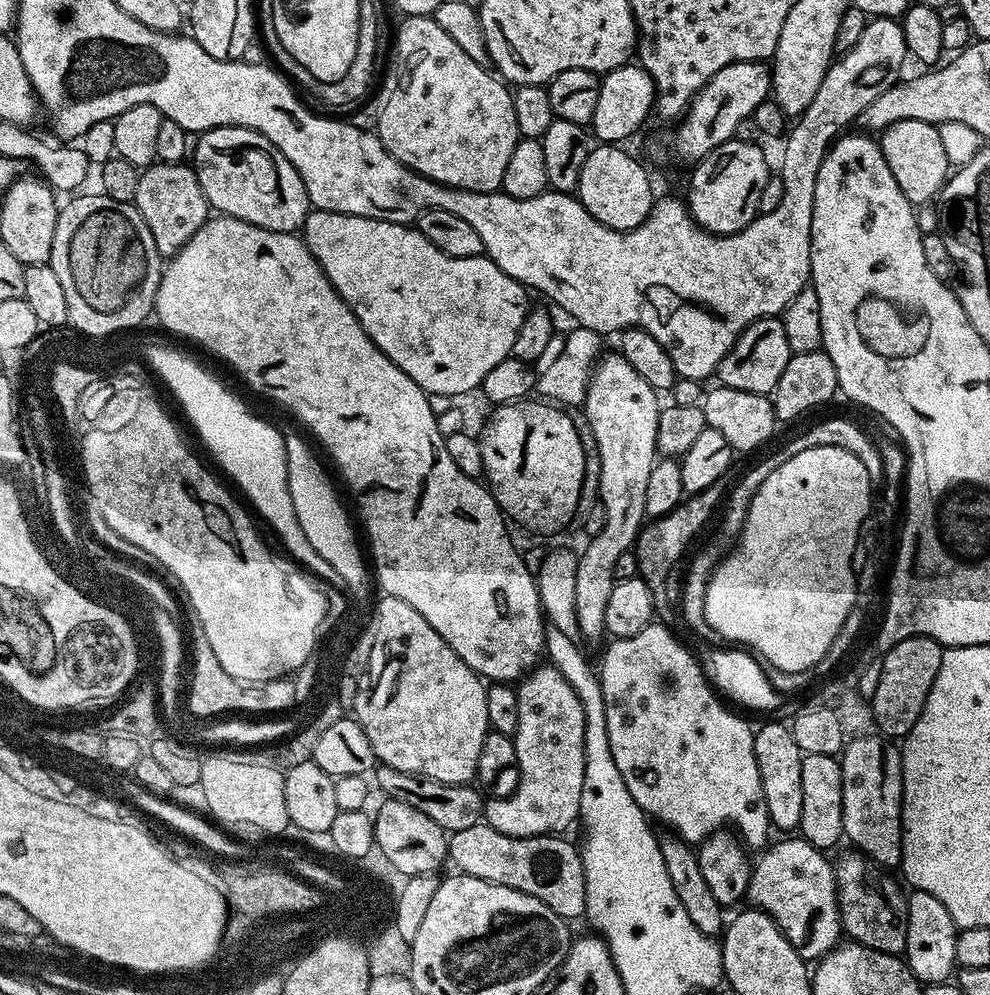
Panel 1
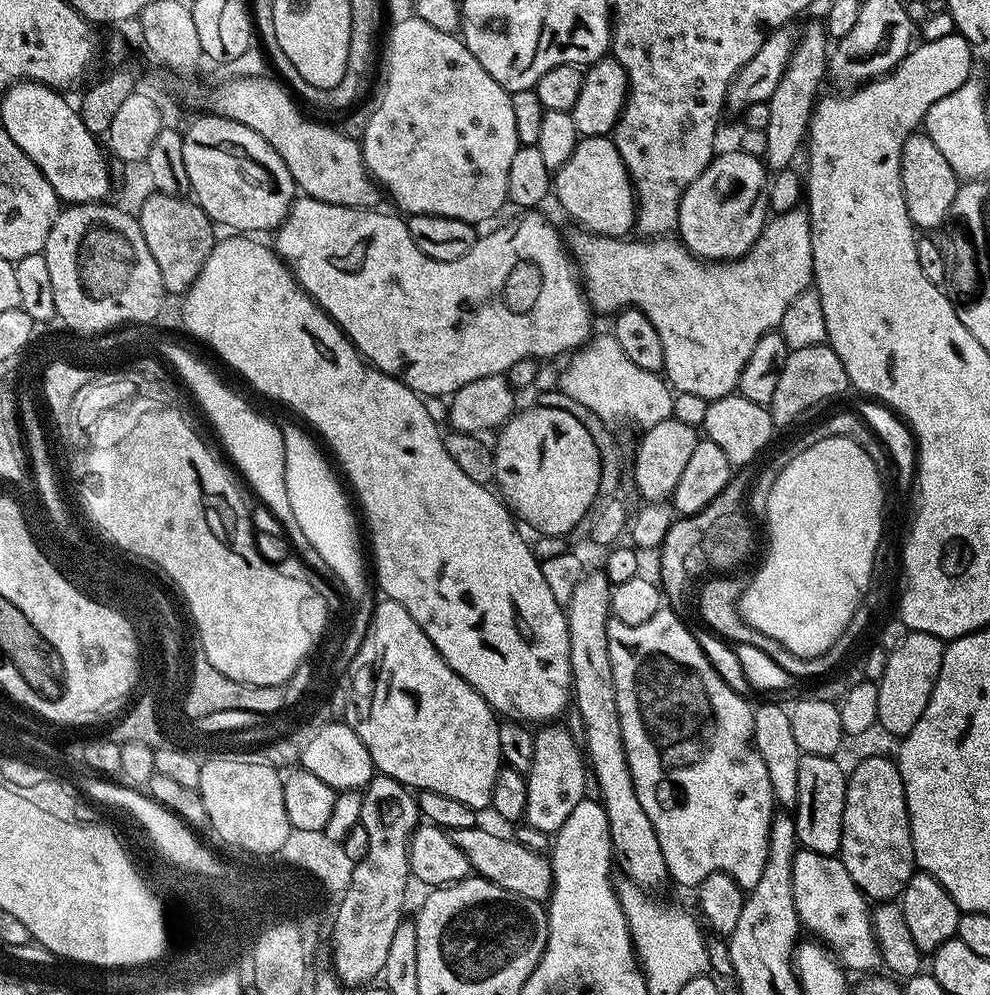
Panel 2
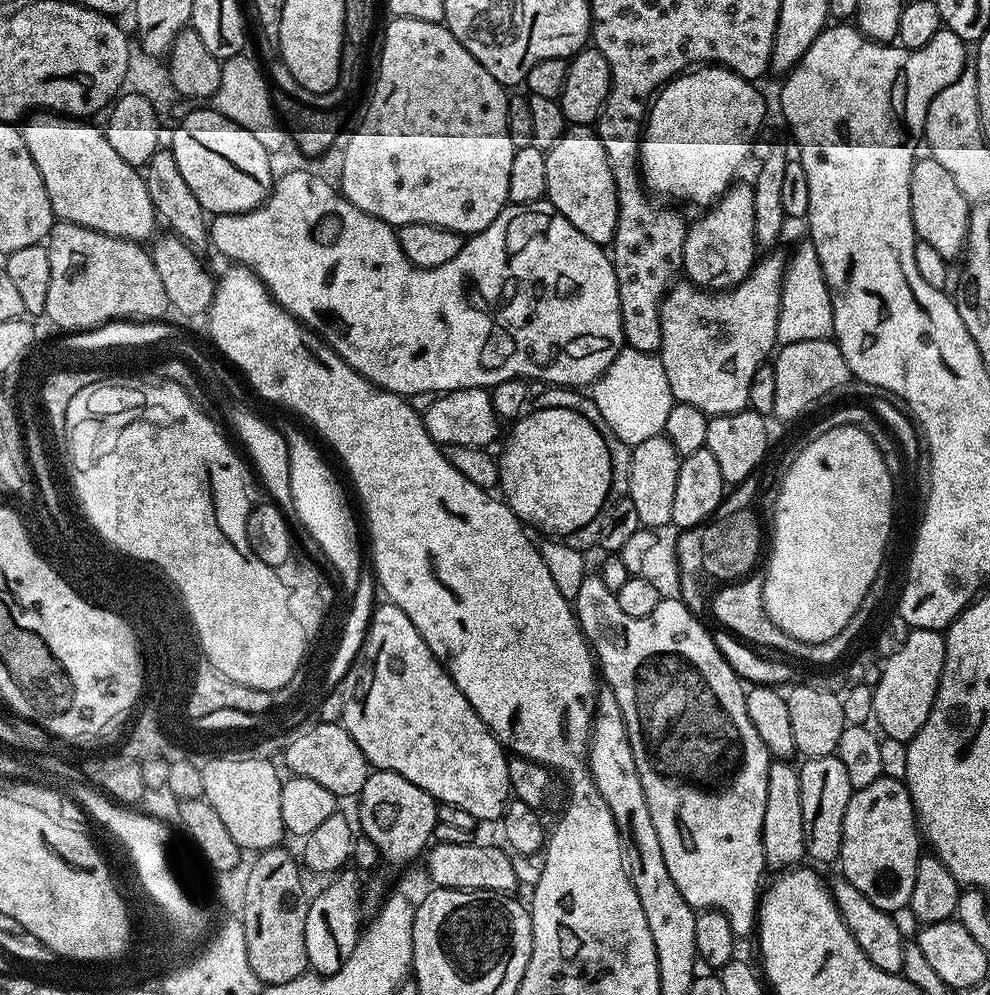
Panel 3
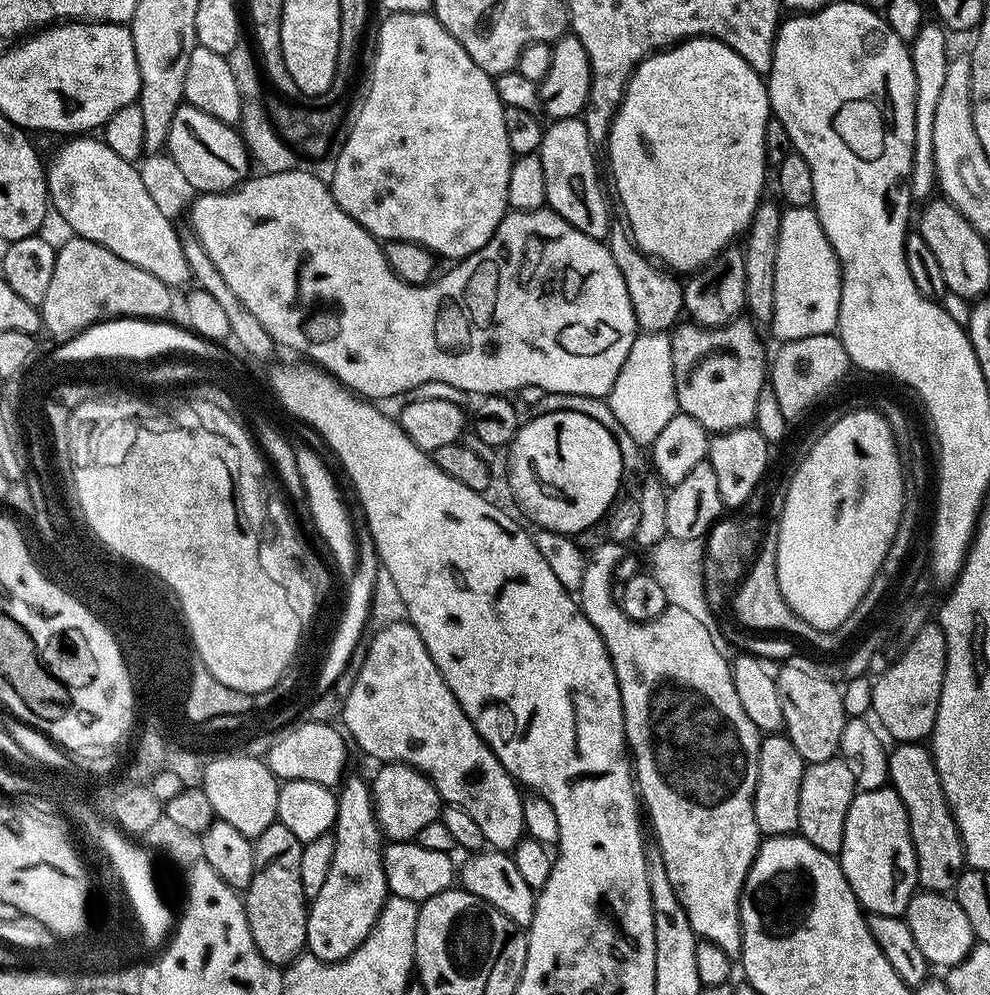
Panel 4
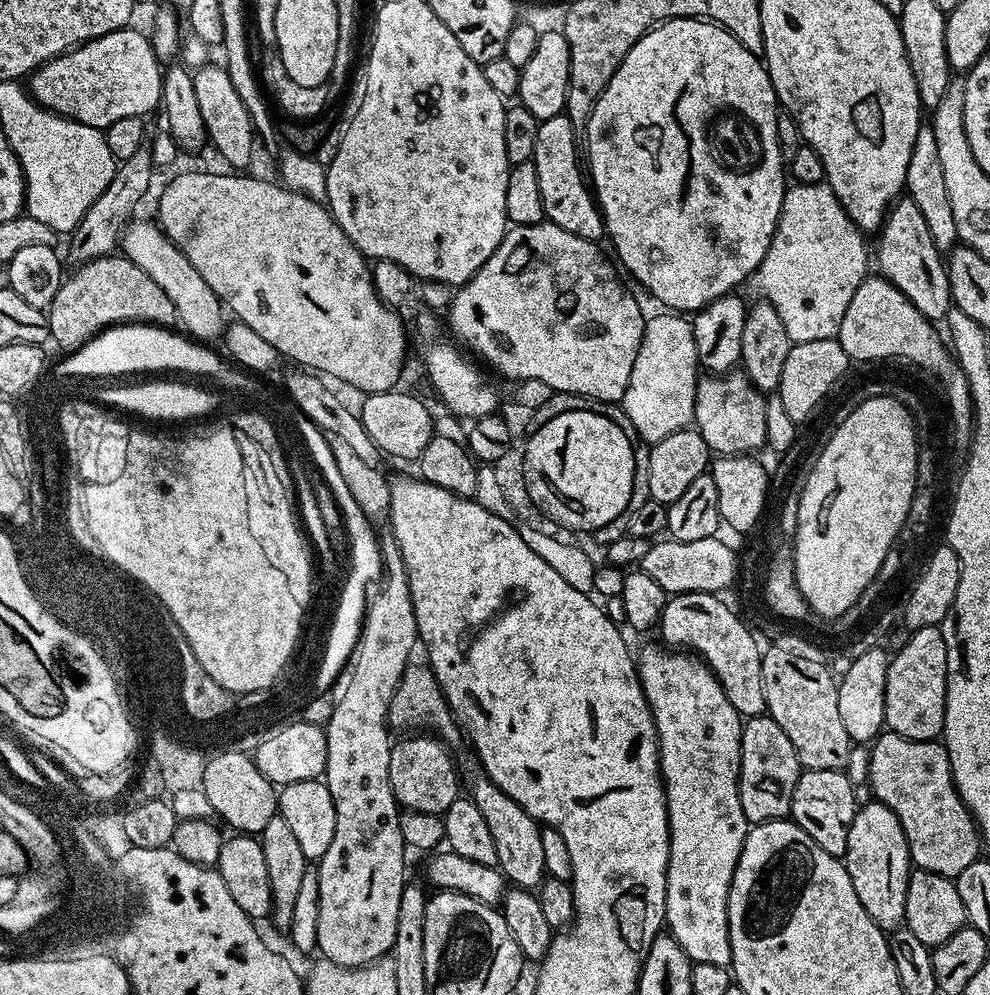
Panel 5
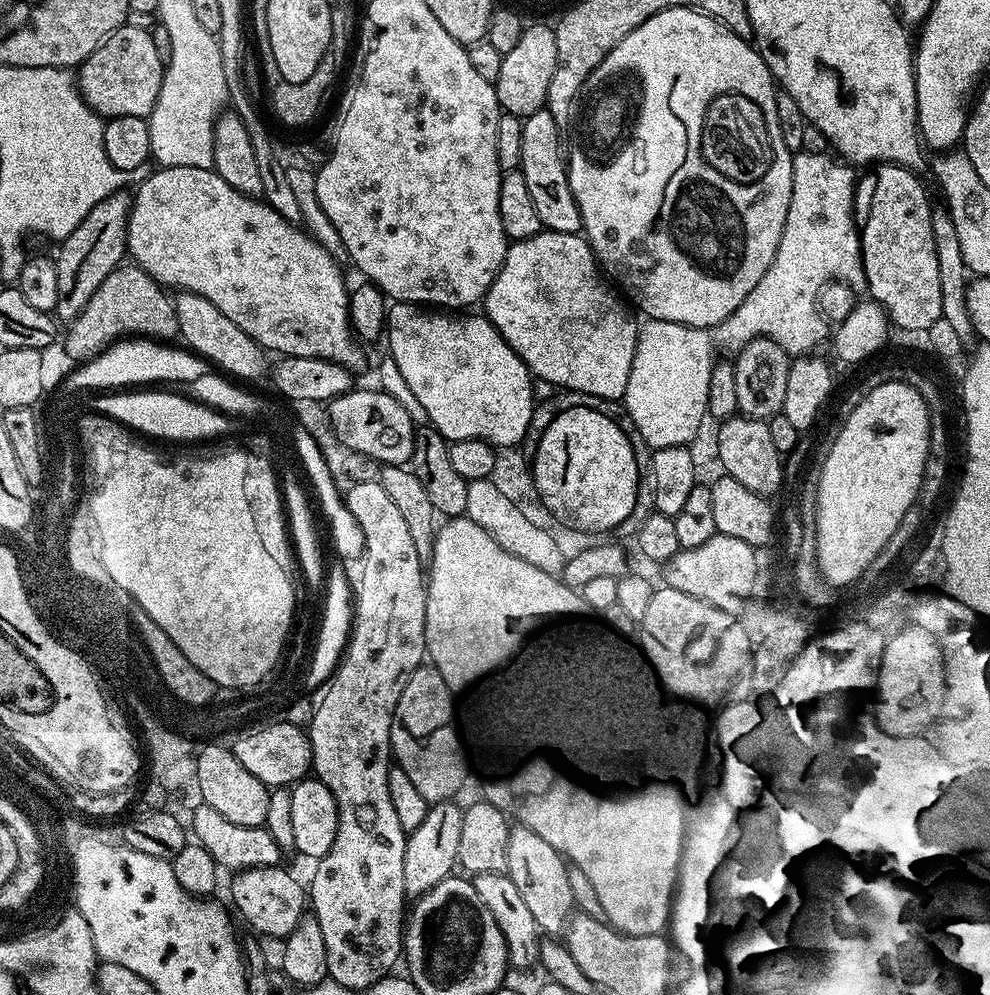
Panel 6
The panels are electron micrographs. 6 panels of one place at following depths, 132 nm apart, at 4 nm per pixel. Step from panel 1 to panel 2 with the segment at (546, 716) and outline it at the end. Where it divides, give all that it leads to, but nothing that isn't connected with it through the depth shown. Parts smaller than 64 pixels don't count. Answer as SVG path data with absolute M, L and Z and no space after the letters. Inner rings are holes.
M556 722L549 723L547 726L541 727L539 729L539 731L541 730L541 732L537 731L535 733L536 741L534 742L534 762L532 763L531 770L529 770L526 774L526 779L528 781L528 805L526 806L526 810L524 811L524 820L526 821L526 824L529 824L529 826L533 828L534 831L549 832L549 834L555 834L559 832L561 826L563 826L566 822L566 818L570 818L577 811L575 808L579 806L580 799L582 799L584 796L584 770L586 774L586 760L585 757L582 755L581 745L578 743L578 740L578 745L576 745L575 738L572 737L566 729L559 728L558 725L559 723Z

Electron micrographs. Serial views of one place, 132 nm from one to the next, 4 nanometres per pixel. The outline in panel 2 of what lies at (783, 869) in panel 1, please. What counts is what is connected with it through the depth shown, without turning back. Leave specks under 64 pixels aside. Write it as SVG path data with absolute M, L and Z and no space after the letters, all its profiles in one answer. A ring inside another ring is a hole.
M797 851L792 867L792 889L796 916L801 925L807 931L809 928L813 932L809 933L829 949L845 969L872 974L883 965L884 955L880 953L876 928L872 925L870 901L854 878L850 878L839 855Z

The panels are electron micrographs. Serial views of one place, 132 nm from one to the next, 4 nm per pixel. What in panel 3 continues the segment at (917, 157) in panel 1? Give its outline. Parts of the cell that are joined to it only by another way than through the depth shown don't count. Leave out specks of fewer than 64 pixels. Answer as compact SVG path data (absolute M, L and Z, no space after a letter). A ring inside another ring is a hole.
M931 158L917 159L910 174L910 210L916 239L934 246L938 254L949 262L955 261L966 247L970 201L958 190L954 178L942 167L942 162Z

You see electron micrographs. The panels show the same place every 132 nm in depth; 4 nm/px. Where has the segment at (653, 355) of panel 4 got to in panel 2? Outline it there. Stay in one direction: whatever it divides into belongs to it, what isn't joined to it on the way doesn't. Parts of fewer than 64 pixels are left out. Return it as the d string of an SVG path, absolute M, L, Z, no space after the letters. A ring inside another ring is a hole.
M612 335L595 336L567 357L560 375L559 391L574 398L574 402L582 402L597 421L629 420L637 424L638 429L645 430L672 418L671 407L663 404L656 393L661 377L655 372L642 370L642 366L634 366L634 362L622 354L622 346L618 346Z

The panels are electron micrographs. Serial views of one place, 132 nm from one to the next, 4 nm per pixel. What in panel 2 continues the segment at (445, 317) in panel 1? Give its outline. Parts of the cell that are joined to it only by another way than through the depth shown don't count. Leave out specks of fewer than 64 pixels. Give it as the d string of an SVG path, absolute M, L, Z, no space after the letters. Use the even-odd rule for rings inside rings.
M301 195L292 201L292 208L286 218L275 229L274 247L276 255L287 264L292 276L304 293L315 302L348 336L348 340L358 349L361 356L387 376L401 380L408 388L413 388L421 397L441 396L451 397L466 382L474 382L474 378L486 378L507 373L514 362L523 360L539 360L541 362L553 357L563 357L581 347L589 339L588 312L590 305L582 291L581 281L578 279L577 269L570 255L569 249L560 241L556 228L544 220L516 220L513 224L504 224L493 230L489 236L481 235L476 244L462 258L454 262L438 262L431 260L410 238L407 223L399 215L391 216L388 212L380 212L370 208L351 208L350 206L336 206L330 202L322 202L318 198Z

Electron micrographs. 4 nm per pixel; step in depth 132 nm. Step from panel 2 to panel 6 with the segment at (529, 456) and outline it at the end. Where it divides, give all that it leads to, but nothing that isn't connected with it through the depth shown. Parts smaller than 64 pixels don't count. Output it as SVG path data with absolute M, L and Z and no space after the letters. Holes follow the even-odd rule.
M574 408L566 410L562 414L558 414L558 418L554 418L554 422L550 422L550 426L546 430L546 434L542 434L542 438L536 447L536 455L530 460L530 479L534 485L534 490L540 495L541 502L550 510L550 514L554 514L554 518L558 518L566 526L570 526L578 534L584 532L609 532L611 533L618 526L618 522L622 522L630 515L630 510L634 510L634 502L638 494L638 486L640 485L640 475L638 474L638 462L634 462L634 450L630 450L630 440L623 427L617 423L611 416L599 413L596 409Z

